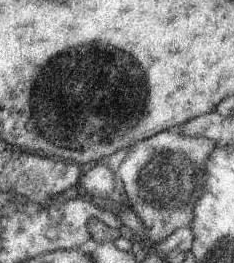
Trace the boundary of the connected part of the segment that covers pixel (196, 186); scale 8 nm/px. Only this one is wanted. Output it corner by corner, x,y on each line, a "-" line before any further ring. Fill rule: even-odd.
175,129
132,145
116,176
150,241
160,243
176,229
190,227
195,205
205,192
206,164
217,145
211,139
181,136

